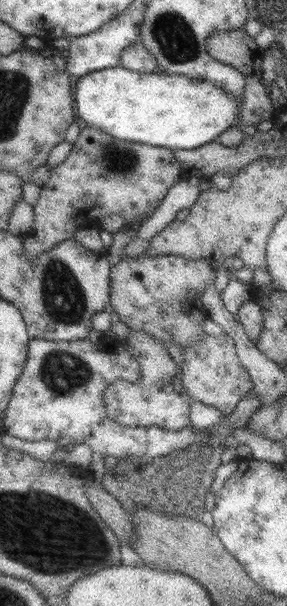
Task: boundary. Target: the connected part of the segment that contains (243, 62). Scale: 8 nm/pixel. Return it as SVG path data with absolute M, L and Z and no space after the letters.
M242 28L214 32L206 40L207 54L241 74L260 74L263 50Z

